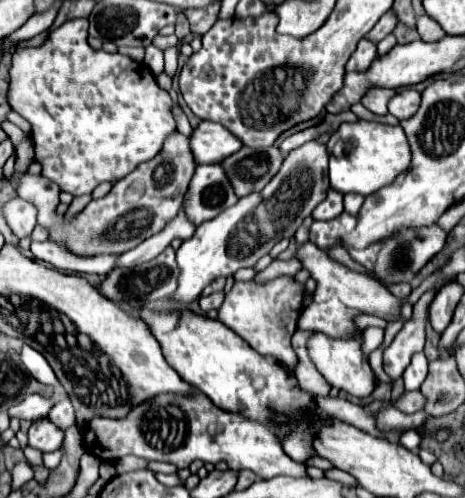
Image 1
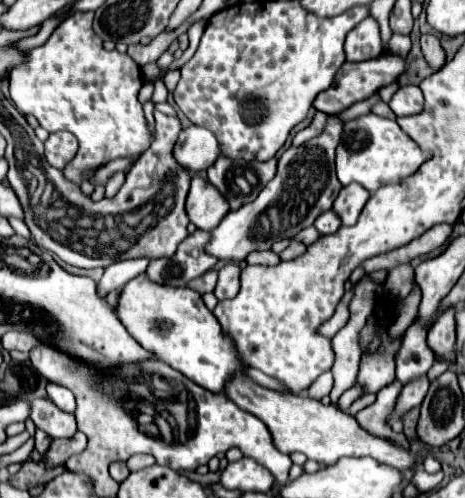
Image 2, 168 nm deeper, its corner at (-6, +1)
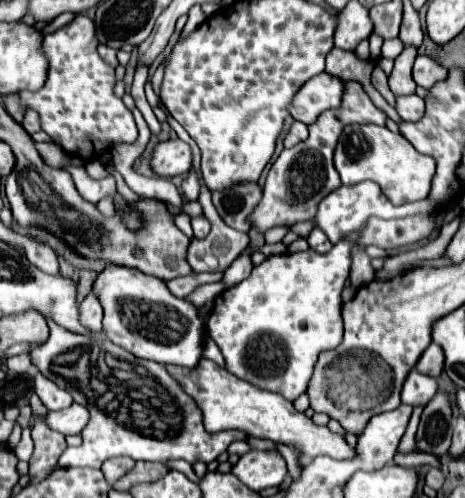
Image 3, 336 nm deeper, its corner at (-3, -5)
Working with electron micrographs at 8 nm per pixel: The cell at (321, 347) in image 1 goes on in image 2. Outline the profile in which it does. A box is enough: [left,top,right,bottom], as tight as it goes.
[307,370,333,400]

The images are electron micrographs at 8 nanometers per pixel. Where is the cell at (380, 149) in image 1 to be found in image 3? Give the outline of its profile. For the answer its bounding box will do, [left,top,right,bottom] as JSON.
[334,124,436,204]

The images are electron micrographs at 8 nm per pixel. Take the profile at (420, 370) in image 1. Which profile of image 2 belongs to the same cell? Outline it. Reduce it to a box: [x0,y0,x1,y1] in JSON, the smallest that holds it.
[389,374,429,432]

